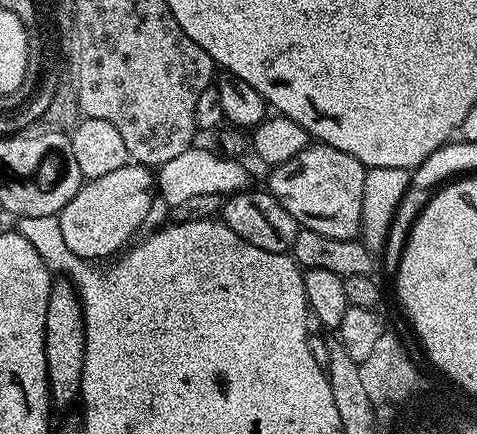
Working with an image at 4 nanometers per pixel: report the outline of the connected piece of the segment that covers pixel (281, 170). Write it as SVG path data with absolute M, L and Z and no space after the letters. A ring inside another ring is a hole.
M310 143L298 155L294 155L294 159L286 159L286 163L271 166L268 177L267 192L274 195L274 199L278 199L278 203L282 203L282 207L286 207L286 211L290 211L290 215L294 215L294 219L300 226L310 231L318 231L318 235L330 235L330 239L356 239L361 236L362 213L362 191L366 187L366 167L358 159L354 159L354 155L346 155L346 151L338 151L338 147L330 147L329 145L321 145L319 143Z

